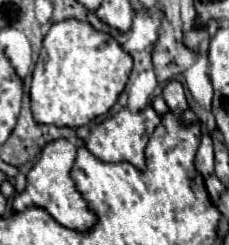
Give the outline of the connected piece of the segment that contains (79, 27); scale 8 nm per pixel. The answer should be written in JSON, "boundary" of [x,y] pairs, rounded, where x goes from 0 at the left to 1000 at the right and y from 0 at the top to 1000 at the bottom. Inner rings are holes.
{"boundary":[[[332,73],[271,82],[218,106],[210,139],[192,147],[183,204],[140,302],[140,465],[148,490],[175,506],[236,506],[236,514],[367,514],[437,465],[463,465],[507,416],[524,376],[541,367],[559,310],[576,286],[576,229],[533,204],[533,188],[463,131],[419,122],[393,90],[358,90]]]}

